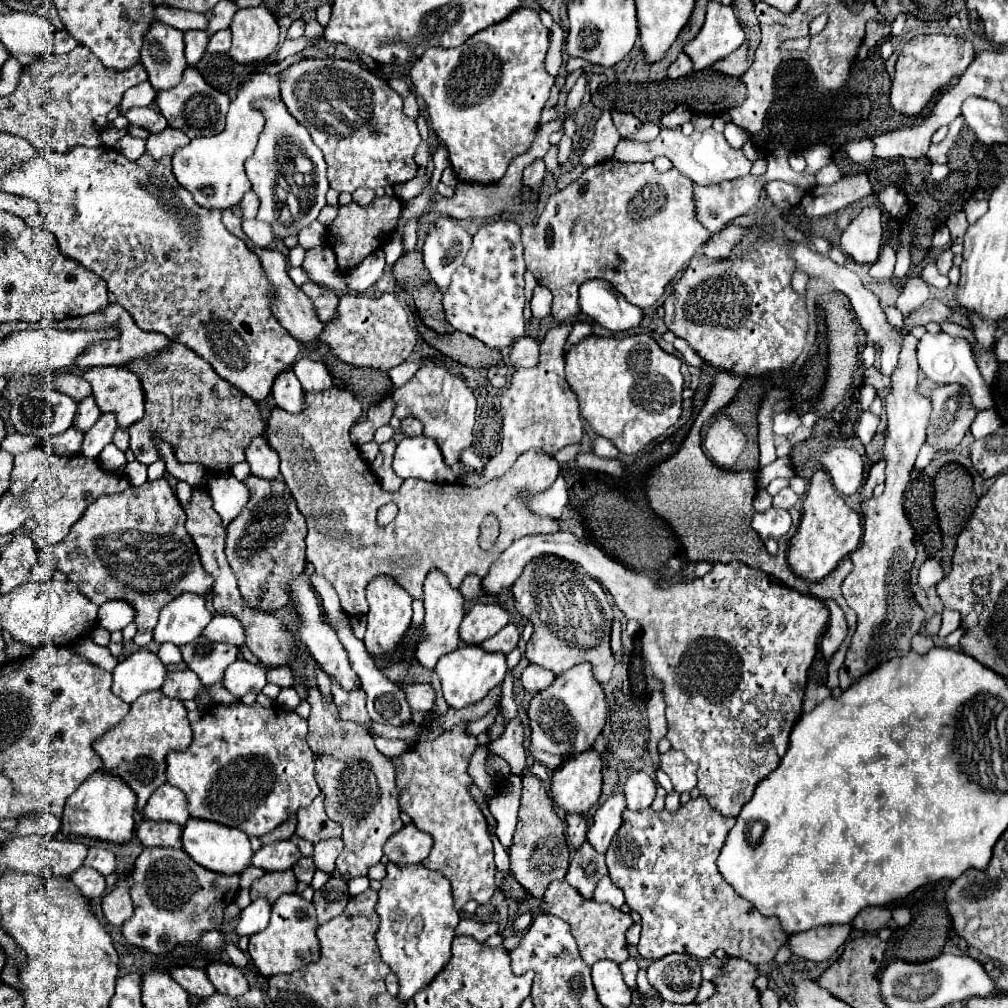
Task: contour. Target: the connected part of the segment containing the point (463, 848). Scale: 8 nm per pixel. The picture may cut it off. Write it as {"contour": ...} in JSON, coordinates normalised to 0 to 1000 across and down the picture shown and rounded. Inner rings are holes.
{"contour":[[[457,715],[449,723],[439,725],[436,731],[432,731],[432,733],[418,731],[414,741],[406,741],[406,745],[402,745],[394,751],[388,751],[388,755],[394,763],[396,783],[400,783],[398,805],[402,805],[410,813],[412,820],[426,826],[432,834],[430,842],[428,842],[426,850],[420,854],[420,858],[428,864],[439,866],[447,874],[453,904],[457,904],[459,898],[467,892],[471,892],[473,896],[483,896],[493,880],[491,878],[491,858],[489,858],[489,838],[487,838],[487,832],[483,826],[483,814],[481,814],[475,799],[471,797],[471,793],[465,787],[469,773],[465,771],[463,761],[465,761],[465,755],[467,755],[467,749],[471,747],[471,743],[473,743],[473,733],[463,727],[463,715]]]}

